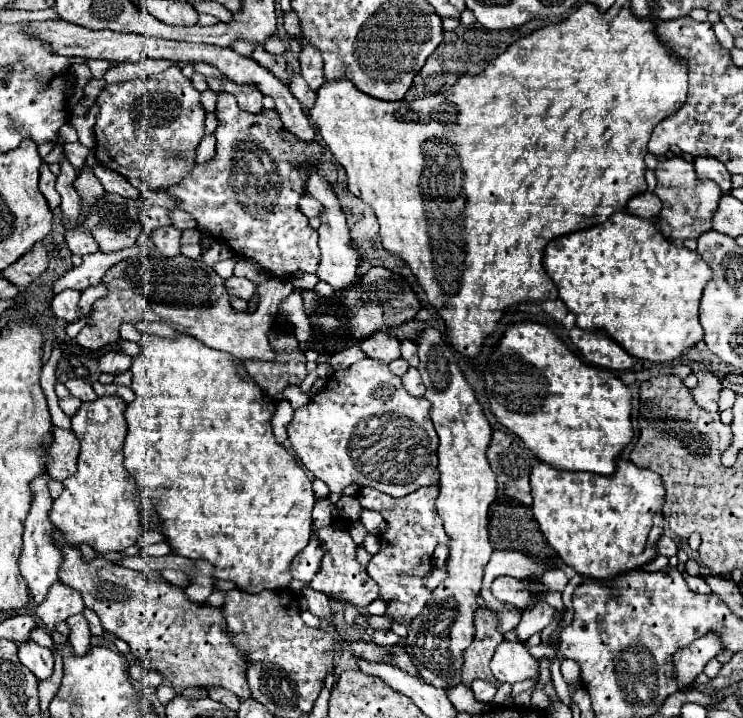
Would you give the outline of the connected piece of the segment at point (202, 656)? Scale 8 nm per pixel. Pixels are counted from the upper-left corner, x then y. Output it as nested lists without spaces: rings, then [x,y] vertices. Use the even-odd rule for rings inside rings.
[[[56,531],[54,539],[66,551],[60,581],[80,591],[86,607],[98,613],[104,629],[126,641],[134,655],[144,663],[150,663],[150,669],[156,669],[166,677],[172,687],[222,687],[240,699],[252,697],[246,681],[248,667],[244,653],[232,643],[232,635],[228,633],[224,611],[220,607],[194,603],[186,597],[182,587],[168,585],[164,579],[148,583],[144,573],[120,567],[102,557],[86,563],[80,557],[80,549],[70,549],[70,545],[62,541],[62,533]]]

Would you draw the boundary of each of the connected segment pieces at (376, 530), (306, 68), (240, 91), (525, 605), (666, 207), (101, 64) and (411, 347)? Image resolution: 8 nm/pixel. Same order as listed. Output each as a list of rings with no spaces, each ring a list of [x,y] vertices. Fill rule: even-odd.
[[[364,511],[362,517],[360,517],[360,523],[364,523],[364,527],[368,529],[368,533],[376,535],[376,537],[386,529],[384,517],[380,513],[376,513],[376,511]]]
[[[302,41],[302,55],[300,55],[300,73],[312,91],[316,91],[324,81],[322,57],[318,57],[318,49],[306,45],[304,41]]]
[[[208,77],[208,87],[214,89],[214,91],[226,91],[226,93],[234,95],[238,105],[244,111],[258,113],[262,109],[262,93],[256,87],[252,87],[252,85],[238,85],[238,83],[228,81],[228,79],[224,83],[224,79],[210,79]]]
[[[502,575],[502,577],[496,577],[494,583],[492,583],[492,593],[498,601],[504,601],[504,603],[512,603],[520,609],[530,609],[534,605],[534,595],[526,589],[526,585],[516,579],[516,577],[508,577],[508,575]]]
[[[670,157],[660,161],[654,173],[658,179],[654,193],[662,201],[662,211],[658,217],[658,227],[662,235],[670,241],[684,241],[684,239],[698,239],[704,231],[710,231],[712,217],[722,197],[720,189],[712,181],[698,179],[692,163],[684,161],[682,157]]]
[[[90,59],[86,62],[93,78],[102,79],[104,74],[110,68],[109,62],[102,59]]]
[[[402,341],[402,357],[412,365],[416,367],[418,365],[418,355],[416,355],[416,345],[412,341]]]

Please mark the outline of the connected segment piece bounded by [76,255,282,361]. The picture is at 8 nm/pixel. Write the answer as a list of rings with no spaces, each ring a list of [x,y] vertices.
[[[144,255],[124,259],[104,275],[102,283],[108,285],[108,295],[92,305],[92,319],[78,333],[76,343],[84,349],[96,351],[120,339],[118,327],[122,321],[164,321],[174,331],[194,335],[204,345],[226,351],[242,361],[276,361],[282,357],[282,353],[270,345],[272,319],[256,311],[234,311],[224,281],[226,279],[222,279],[202,259],[188,259],[184,255],[166,257],[164,263],[156,257]]]

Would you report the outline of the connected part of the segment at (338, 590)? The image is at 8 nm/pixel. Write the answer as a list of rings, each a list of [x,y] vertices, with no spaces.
[[[338,519],[326,527],[320,527],[318,529],[318,539],[322,541],[322,549],[324,549],[324,557],[322,557],[322,565],[320,565],[320,571],[316,573],[314,581],[312,581],[312,587],[324,591],[328,597],[336,597],[340,601],[346,601],[346,605],[352,605],[352,607],[358,607],[358,609],[364,609],[368,607],[376,597],[378,597],[378,585],[376,581],[366,573],[366,567],[362,567],[358,561],[356,561],[356,543],[350,535],[346,521]]]

